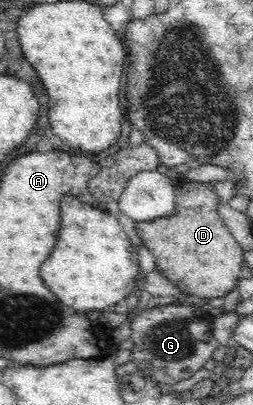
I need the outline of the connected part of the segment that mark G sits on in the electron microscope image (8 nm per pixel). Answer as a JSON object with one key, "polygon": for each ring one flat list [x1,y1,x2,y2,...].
{"polygon":[[180,303,138,312,130,323,134,345,131,361,157,383,172,385,189,379,204,368,220,345,211,333,212,320,203,309]]}

